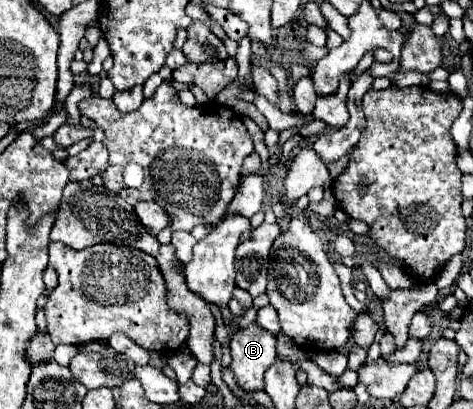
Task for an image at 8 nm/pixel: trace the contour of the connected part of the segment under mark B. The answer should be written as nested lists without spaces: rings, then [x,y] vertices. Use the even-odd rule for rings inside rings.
[[[251,323],[233,335],[231,355],[233,361],[229,369],[233,371],[237,385],[247,393],[263,391],[263,373],[277,359],[275,335]]]

